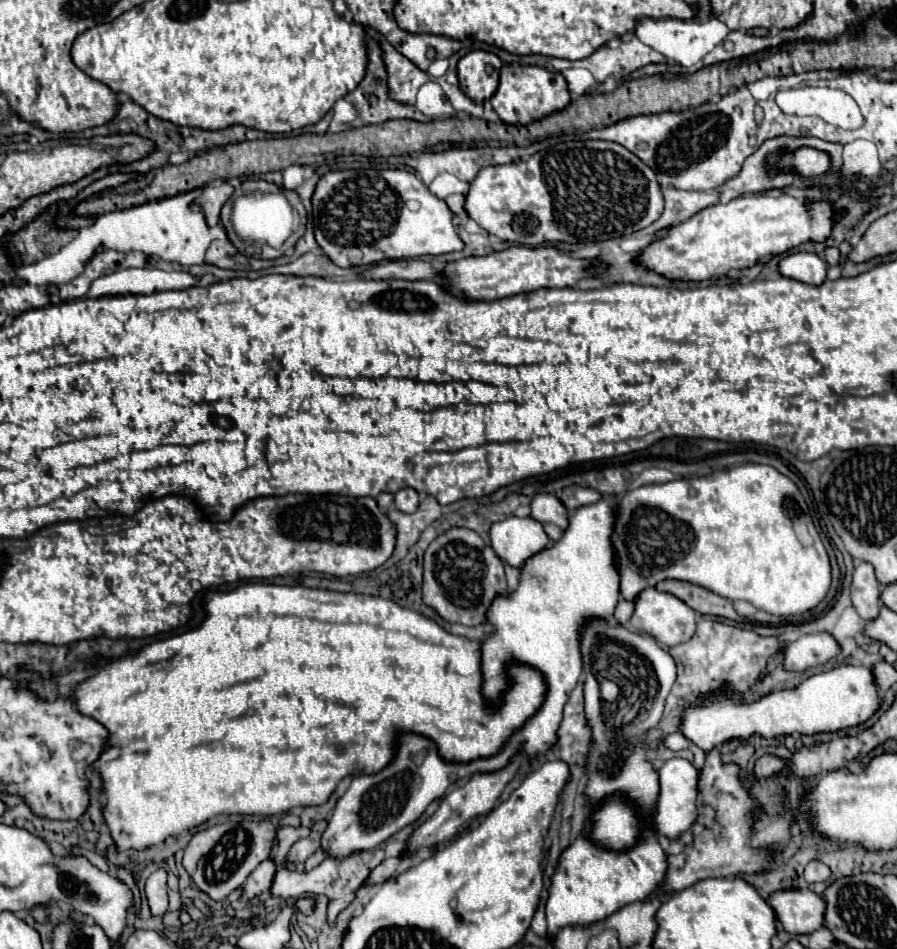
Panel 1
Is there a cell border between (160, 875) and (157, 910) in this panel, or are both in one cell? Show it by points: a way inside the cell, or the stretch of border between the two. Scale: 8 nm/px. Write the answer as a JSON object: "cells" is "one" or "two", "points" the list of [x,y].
{"cells":"one","points":[[154,893]]}

